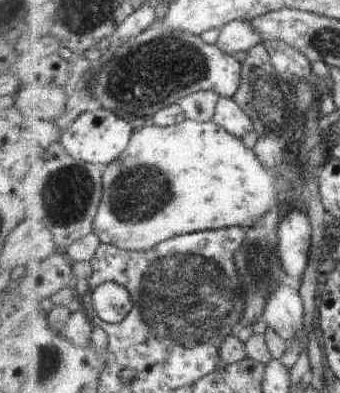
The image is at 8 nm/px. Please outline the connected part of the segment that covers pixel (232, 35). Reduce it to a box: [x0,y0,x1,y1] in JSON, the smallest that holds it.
[216,19,264,55]

